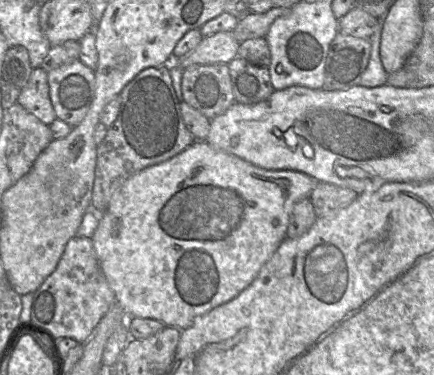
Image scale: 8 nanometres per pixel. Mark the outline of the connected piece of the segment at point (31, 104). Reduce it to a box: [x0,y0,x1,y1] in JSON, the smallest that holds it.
[17,67,57,126]

